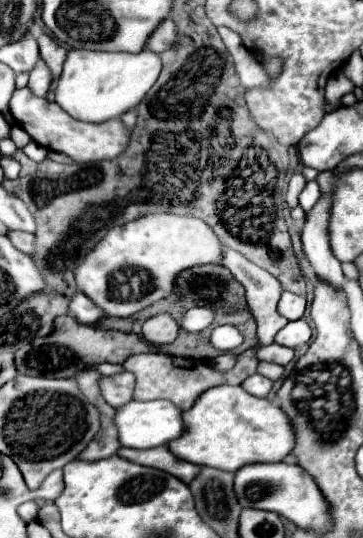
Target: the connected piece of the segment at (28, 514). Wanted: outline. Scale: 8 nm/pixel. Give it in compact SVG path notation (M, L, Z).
M25 502L19 506L19 516L25 520L25 522L31 522L37 518L37 512L39 512L39 504L37 502Z

